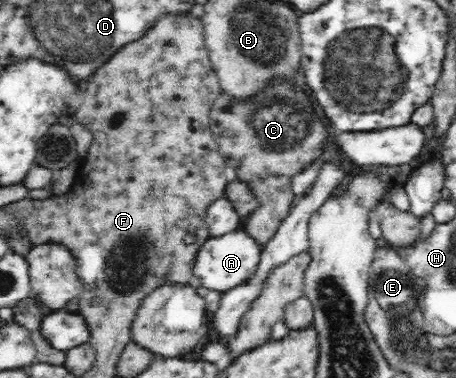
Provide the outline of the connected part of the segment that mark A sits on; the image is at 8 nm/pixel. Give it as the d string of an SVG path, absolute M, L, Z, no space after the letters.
M236 230L219 237L210 237L197 252L192 271L193 281L197 281L201 287L220 293L247 284L259 267L261 252L261 243L246 231Z

